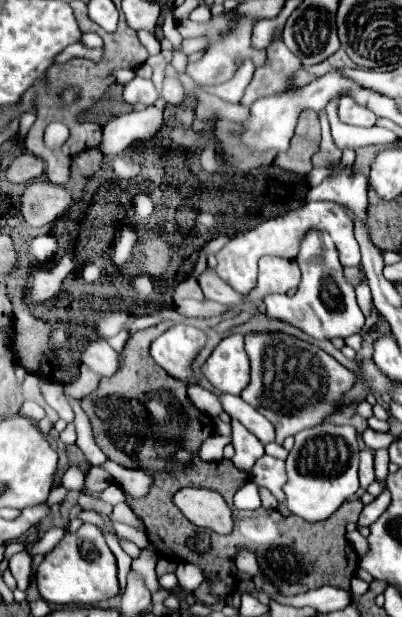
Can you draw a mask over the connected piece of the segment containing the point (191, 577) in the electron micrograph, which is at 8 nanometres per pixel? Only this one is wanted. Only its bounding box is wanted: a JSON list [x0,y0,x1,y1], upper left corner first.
[176,562,206,592]

